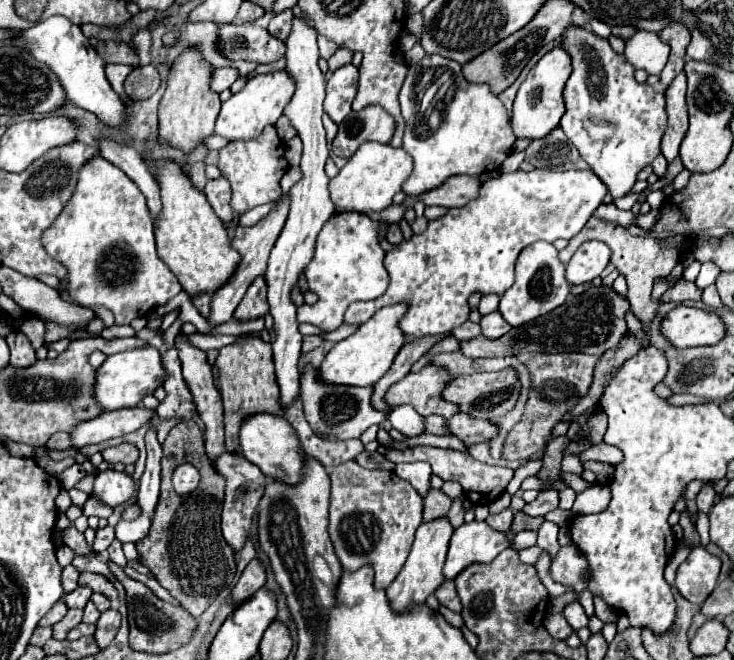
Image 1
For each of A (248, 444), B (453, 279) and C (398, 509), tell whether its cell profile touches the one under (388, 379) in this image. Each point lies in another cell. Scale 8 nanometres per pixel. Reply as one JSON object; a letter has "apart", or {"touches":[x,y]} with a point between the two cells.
{"A":"apart","B":{"touches":[430,336]},"C":"apart"}

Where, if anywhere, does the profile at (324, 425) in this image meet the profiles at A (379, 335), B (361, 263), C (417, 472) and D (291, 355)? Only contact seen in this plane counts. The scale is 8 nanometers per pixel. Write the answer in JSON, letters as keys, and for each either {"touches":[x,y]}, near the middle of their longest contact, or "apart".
{"A":{"touches":[339,384]},"B":"apart","C":"apart","D":{"touches":[299,385]}}

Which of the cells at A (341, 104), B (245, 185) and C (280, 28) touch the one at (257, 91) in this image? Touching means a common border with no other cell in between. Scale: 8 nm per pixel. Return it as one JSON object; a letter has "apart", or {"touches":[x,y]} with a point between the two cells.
{"A":"apart","B":{"touches":[254,137]},"C":"apart"}

